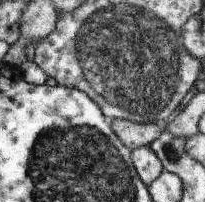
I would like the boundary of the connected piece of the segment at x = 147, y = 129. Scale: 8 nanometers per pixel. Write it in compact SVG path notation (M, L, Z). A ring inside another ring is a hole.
M115 118L111 122L118 137L132 151L151 146L165 132L164 125L158 123L138 123L123 118Z

